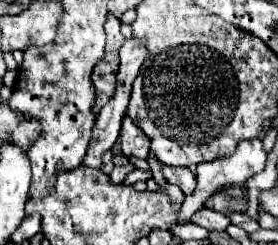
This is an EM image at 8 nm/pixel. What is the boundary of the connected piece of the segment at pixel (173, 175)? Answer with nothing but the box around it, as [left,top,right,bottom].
[163,166,197,194]

